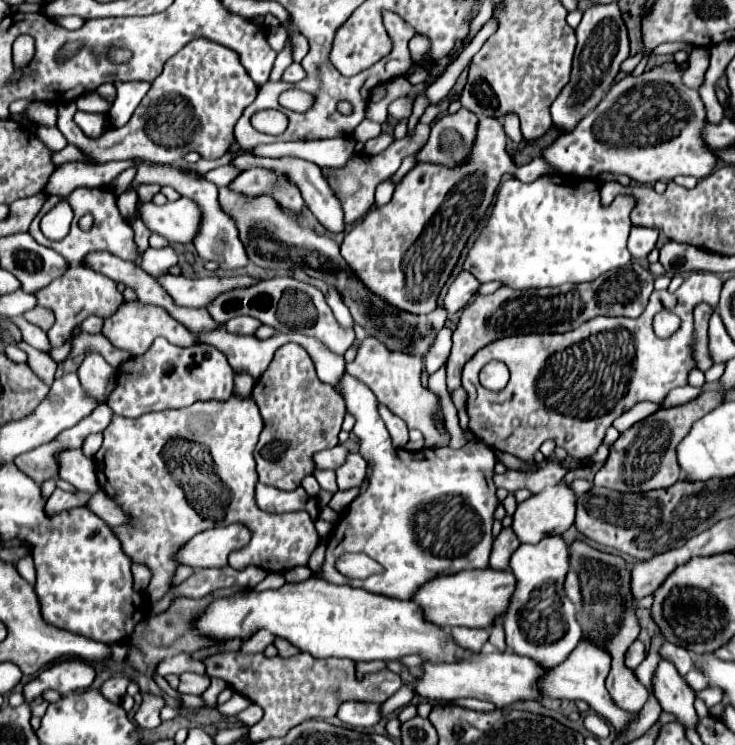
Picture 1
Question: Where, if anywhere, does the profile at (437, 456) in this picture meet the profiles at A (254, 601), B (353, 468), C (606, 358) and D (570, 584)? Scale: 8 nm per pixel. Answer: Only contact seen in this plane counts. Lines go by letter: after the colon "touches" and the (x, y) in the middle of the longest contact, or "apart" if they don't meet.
A: touches (362, 588)
B: touches (363, 457)
C: touches (482, 441)
D: apart

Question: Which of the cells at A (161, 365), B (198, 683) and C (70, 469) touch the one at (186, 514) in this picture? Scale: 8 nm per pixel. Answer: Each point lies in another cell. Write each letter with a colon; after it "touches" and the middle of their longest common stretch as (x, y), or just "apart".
A: touches (172, 408)
B: apart
C: touches (94, 471)

